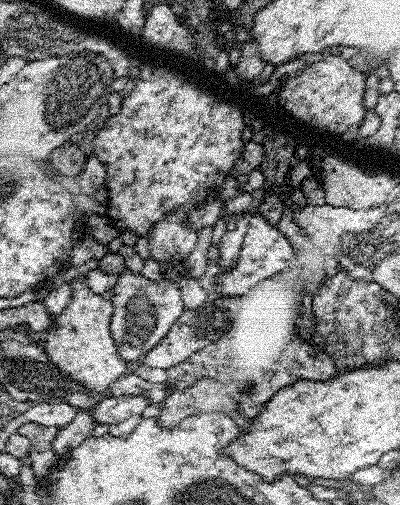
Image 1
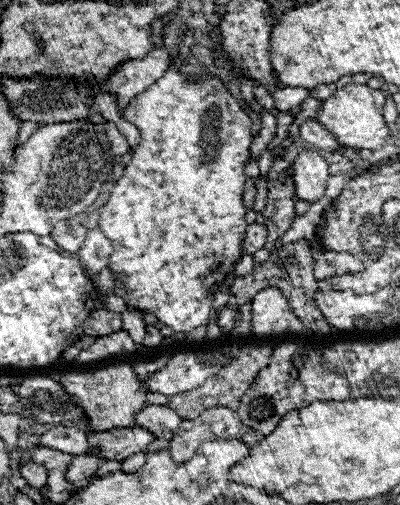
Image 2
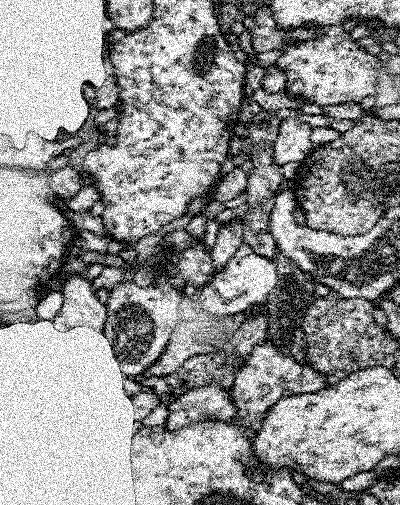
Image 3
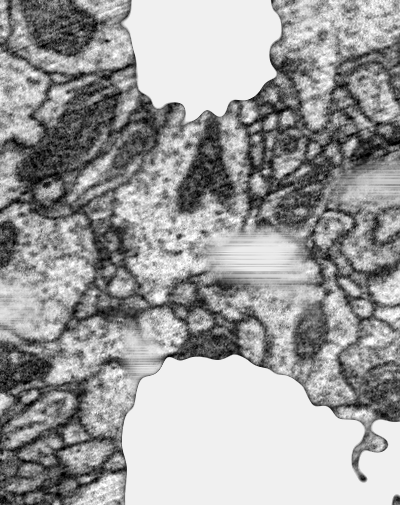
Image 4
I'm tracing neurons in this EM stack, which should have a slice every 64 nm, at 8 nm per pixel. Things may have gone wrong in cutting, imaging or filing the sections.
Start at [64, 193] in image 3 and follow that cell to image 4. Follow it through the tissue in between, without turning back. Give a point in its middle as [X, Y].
[49, 192]

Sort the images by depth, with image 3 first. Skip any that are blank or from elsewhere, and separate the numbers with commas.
3, 1, 2, 4

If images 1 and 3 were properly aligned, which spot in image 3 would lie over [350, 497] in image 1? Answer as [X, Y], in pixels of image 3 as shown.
[347, 502]

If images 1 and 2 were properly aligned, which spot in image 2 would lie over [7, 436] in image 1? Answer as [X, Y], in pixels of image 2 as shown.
[26, 460]

